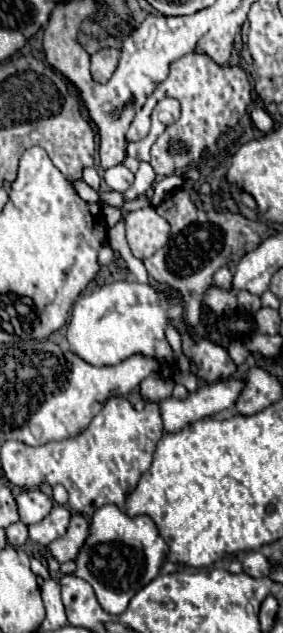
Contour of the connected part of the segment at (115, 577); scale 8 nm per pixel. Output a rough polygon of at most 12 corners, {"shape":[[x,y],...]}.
{"shape":[[106,504],[76,556],[108,614],[152,582],[168,546]]}

